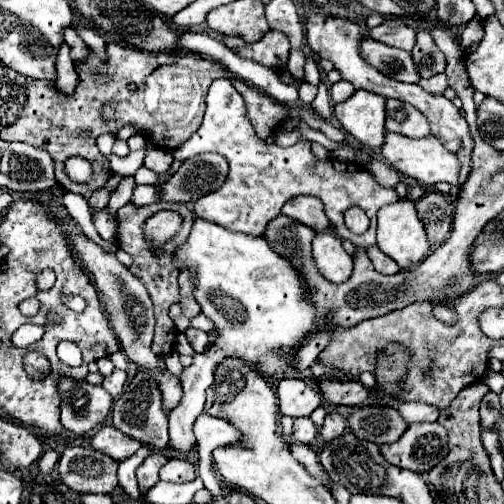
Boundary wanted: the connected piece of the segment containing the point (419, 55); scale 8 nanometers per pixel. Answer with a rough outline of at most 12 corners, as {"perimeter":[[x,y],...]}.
{"perimeter":[[418,32],[412,60],[422,78],[444,72],[444,54],[432,36]]}

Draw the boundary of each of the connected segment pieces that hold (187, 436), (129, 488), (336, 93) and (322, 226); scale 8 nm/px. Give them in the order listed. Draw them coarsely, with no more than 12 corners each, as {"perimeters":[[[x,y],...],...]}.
{"perimeters":[[[196,218],[174,250],[216,342],[180,374],[188,454],[214,368],[298,378],[304,280],[264,238]],[[142,446],[132,458],[120,462],[120,488],[140,498],[136,468],[152,449]],[[346,80],[330,86],[334,102],[344,102],[356,88]],[[314,196],[288,200],[282,214],[328,230],[324,206]]]}

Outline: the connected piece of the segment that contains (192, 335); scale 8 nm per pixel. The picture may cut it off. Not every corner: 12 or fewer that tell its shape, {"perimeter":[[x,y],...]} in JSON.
{"perimeter":[[188,328],[186,334],[194,352],[204,352],[210,336],[202,330]]}

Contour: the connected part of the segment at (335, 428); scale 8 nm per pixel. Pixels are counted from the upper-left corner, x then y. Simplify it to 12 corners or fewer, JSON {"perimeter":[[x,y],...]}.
{"perimeter":[[328,412],[320,428],[322,442],[342,436],[346,420]]}

